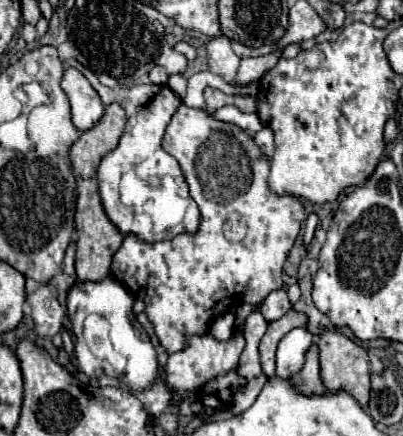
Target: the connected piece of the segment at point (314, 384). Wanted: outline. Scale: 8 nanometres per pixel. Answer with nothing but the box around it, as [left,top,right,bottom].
[292,344,326,394]

